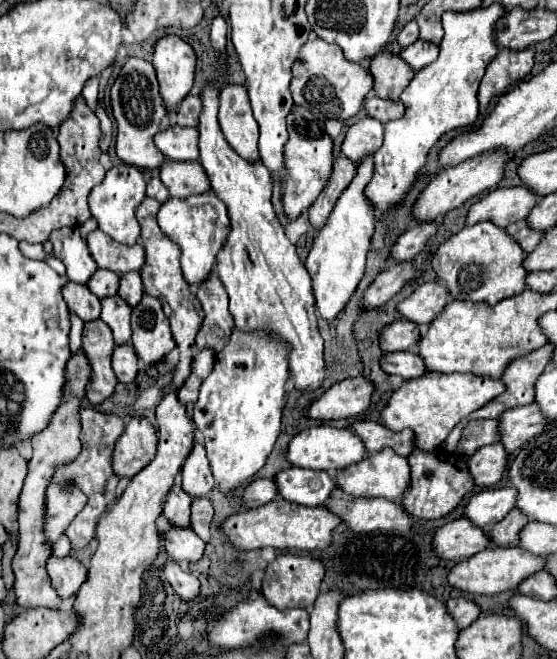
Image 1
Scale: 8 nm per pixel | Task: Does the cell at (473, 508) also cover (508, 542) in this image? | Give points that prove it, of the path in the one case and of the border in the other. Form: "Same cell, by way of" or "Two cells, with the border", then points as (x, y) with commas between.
Two cells, with the border (485, 529), (499, 522), (502, 518), (505, 518), (508, 512), (515, 509)

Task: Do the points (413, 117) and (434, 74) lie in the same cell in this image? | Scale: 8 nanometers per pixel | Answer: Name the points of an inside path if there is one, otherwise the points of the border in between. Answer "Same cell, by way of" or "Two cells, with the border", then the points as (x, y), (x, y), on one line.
Same cell, by way of (426, 96)

